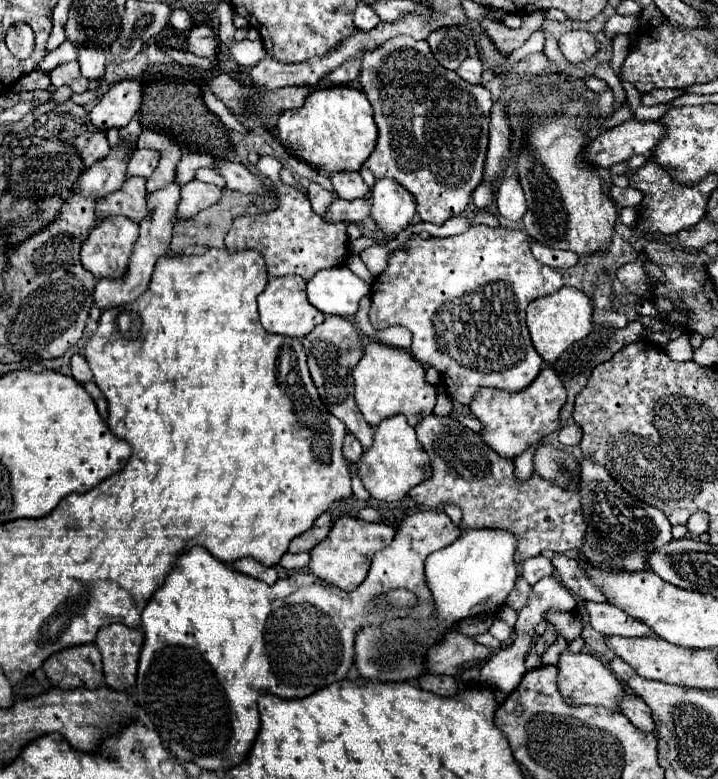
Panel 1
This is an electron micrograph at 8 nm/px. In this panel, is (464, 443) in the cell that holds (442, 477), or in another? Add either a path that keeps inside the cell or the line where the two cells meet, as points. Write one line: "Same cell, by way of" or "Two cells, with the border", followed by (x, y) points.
Same cell, by way of (455, 460)

